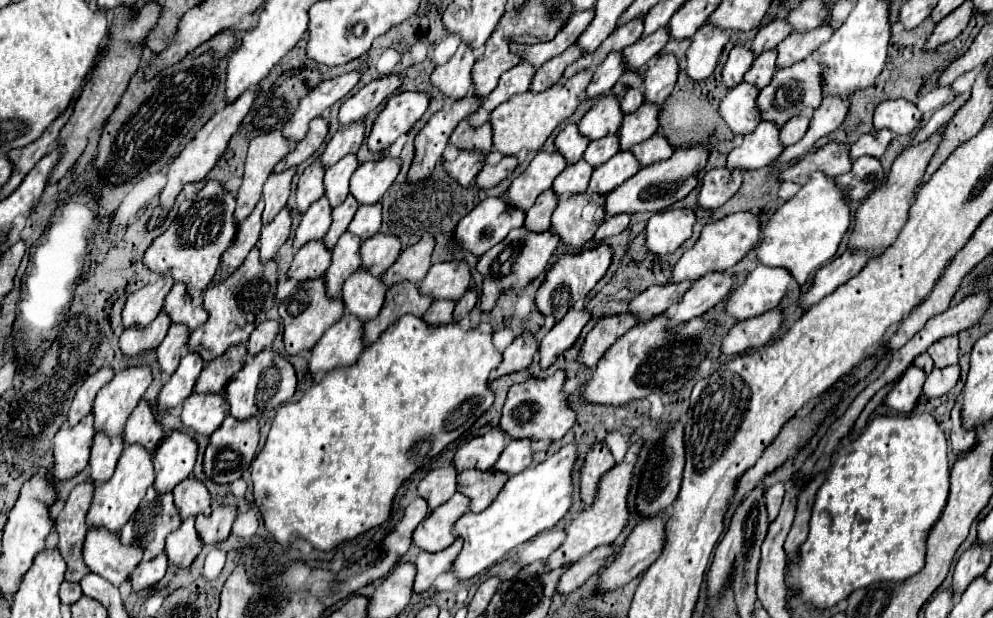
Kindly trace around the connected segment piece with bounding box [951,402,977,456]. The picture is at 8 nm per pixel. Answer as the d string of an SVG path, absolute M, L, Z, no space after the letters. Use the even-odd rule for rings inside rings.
M959 402L955 404L953 412L951 412L951 422L953 422L953 428L951 428L951 446L953 446L953 454L959 456L959 454L965 454L969 452L977 438L975 438L975 430L963 430L961 428L961 418L959 418Z

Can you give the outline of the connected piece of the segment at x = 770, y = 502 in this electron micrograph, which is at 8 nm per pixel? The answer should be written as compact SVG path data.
M777 482L773 484L767 494L765 494L765 500L767 500L767 512L769 512L769 520L773 522L779 514L779 508L781 508L781 502L783 502L783 494L785 494L785 484L783 482Z

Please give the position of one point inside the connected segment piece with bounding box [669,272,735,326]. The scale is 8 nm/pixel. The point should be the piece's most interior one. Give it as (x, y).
(711, 289)

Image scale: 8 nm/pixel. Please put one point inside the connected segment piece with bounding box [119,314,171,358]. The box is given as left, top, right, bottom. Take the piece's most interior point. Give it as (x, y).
(133, 342)

